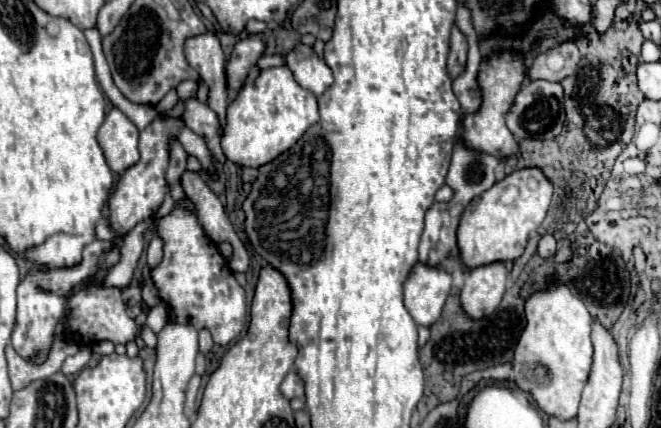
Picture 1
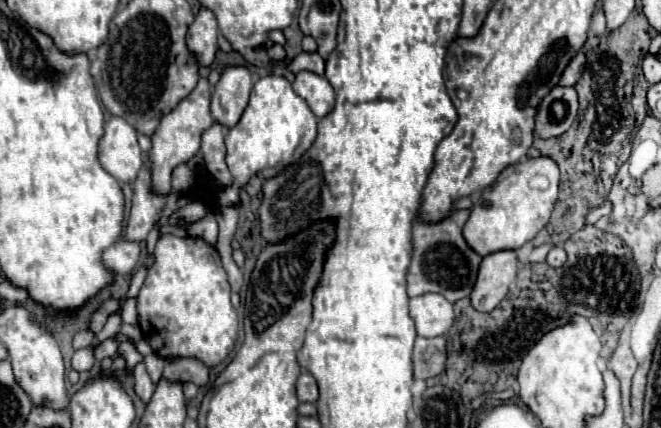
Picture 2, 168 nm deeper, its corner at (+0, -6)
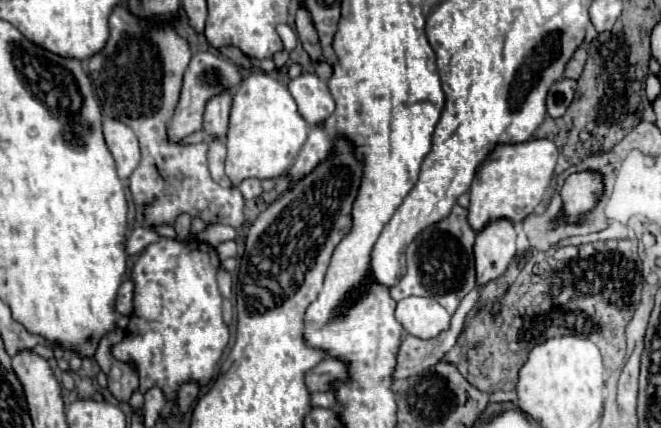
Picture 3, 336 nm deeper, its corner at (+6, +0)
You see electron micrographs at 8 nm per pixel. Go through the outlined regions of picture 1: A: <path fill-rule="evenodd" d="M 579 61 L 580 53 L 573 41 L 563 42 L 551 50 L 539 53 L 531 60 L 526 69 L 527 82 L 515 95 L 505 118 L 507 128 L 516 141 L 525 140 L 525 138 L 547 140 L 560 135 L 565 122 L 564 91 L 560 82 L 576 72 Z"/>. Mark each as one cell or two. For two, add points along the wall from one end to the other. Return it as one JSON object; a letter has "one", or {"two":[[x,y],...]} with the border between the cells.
{"A":{"two":[[527,82],[532,79],[542,78],[559,83]]}}

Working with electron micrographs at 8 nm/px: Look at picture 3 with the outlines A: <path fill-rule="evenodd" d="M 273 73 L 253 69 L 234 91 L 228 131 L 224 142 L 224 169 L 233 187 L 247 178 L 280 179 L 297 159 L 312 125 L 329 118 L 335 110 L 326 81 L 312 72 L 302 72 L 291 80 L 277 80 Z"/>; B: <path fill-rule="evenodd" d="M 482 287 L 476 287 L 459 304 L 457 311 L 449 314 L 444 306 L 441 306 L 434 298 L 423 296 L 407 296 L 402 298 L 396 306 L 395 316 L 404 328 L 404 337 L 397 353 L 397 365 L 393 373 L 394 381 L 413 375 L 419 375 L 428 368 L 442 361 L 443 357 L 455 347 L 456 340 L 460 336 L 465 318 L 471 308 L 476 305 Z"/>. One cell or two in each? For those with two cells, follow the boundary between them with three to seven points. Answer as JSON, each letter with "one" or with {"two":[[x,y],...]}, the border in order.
{"A":{"two":[[286,81],[288,92],[294,100],[298,112],[311,125]]},"B":{"two":[[452,314],[449,326],[433,337],[424,339],[411,333],[405,334]]}}

